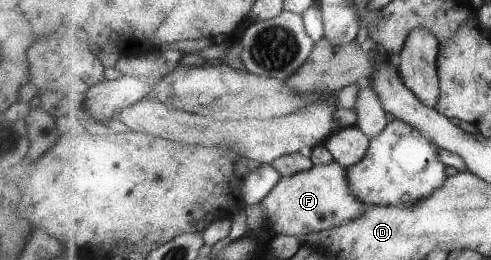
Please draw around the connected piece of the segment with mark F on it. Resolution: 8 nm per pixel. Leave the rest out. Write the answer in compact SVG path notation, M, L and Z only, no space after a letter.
M334 160L332 163L315 165L297 174L283 177L259 203L268 213L270 236L287 234L304 240L306 234L334 229L362 217L369 206L354 192L347 175L348 168Z

